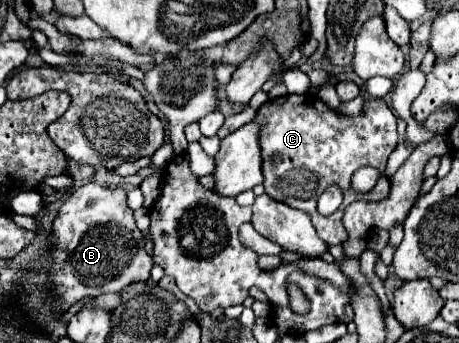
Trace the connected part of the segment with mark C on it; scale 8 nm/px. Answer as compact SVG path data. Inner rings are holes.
M287 94L263 104L255 116L263 122L261 134L261 150L263 150L263 176L265 176L265 192L295 208L303 210L311 216L313 226L327 244L341 246L347 242L349 234L341 222L345 208L357 200L383 200L391 192L391 182L385 176L385 166L389 154L397 146L397 116L381 98L371 98L365 102L365 110L361 116L349 118L339 116L325 102L321 102L315 94ZM361 166L373 166L381 170L381 178L377 186L367 194L357 194L351 188L351 176ZM337 184L343 192L343 204L331 214L321 216L317 212L319 194L325 188Z

